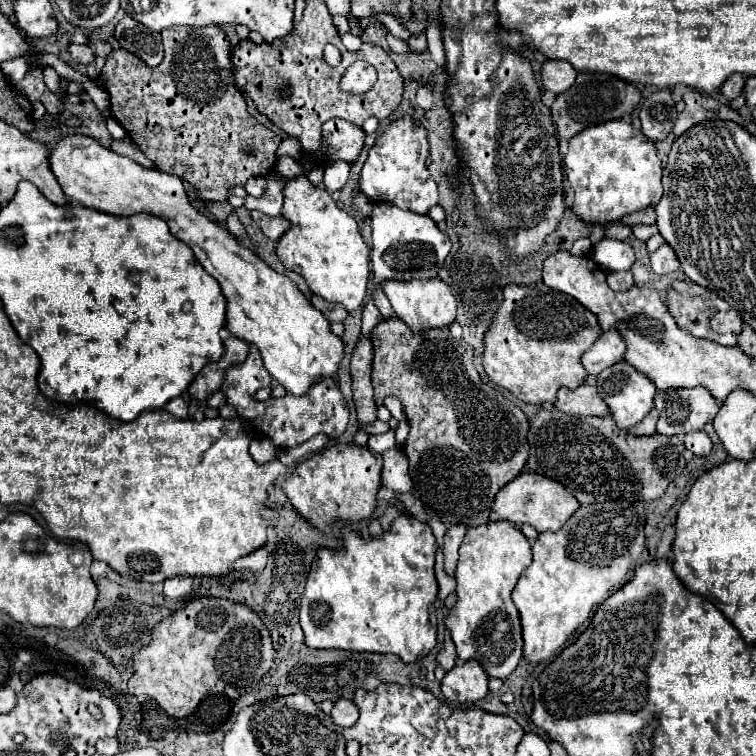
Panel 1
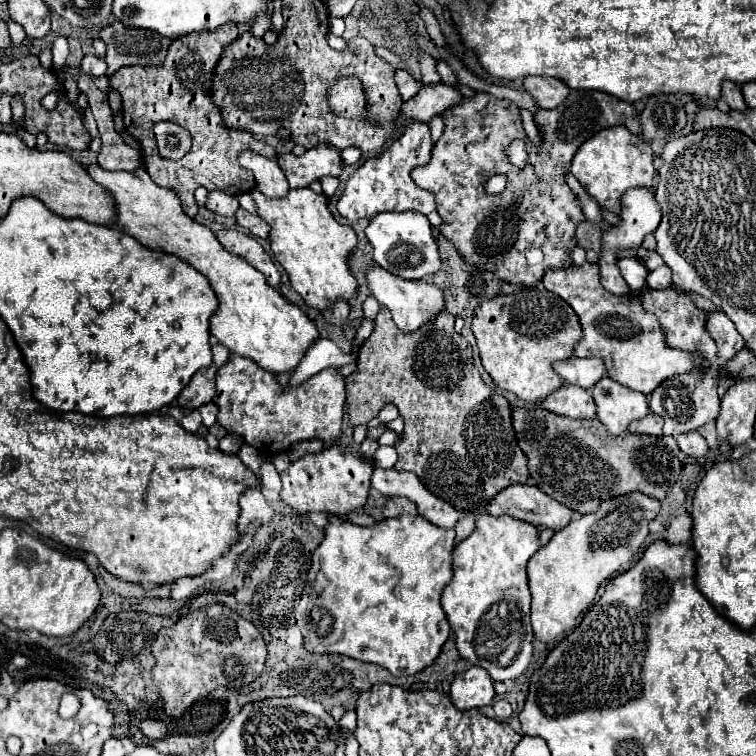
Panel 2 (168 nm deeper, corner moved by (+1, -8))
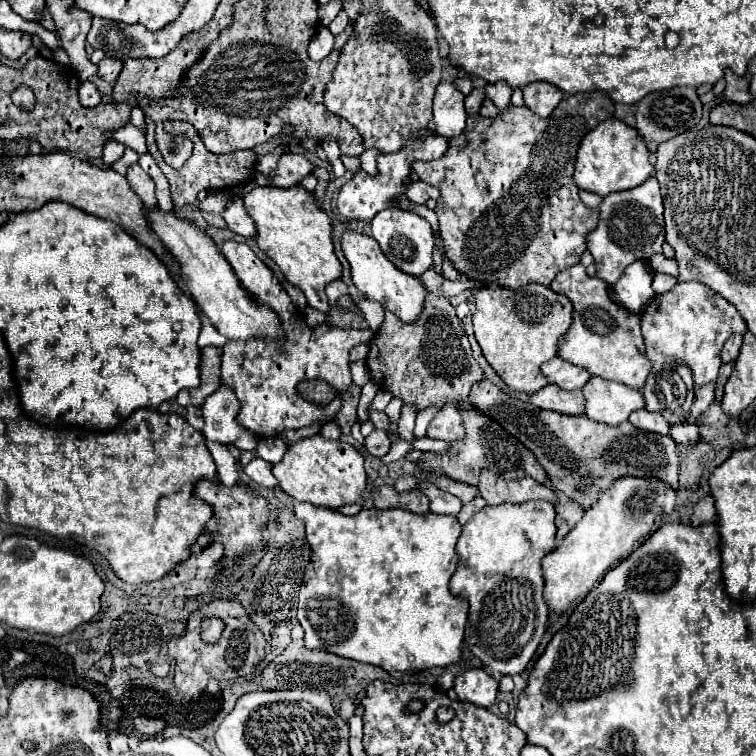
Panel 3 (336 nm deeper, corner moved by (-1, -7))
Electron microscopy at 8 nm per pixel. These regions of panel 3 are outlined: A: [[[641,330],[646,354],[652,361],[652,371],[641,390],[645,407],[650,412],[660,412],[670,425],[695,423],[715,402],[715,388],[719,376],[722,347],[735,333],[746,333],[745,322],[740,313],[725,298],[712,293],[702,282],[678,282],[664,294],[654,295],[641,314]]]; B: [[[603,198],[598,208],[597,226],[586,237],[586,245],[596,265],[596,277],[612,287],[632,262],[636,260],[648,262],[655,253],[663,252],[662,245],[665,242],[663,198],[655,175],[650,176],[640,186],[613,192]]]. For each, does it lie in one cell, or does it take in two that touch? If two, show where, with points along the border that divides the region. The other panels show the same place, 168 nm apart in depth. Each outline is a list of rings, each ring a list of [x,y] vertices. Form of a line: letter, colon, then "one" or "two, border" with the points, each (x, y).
A: one
B: one

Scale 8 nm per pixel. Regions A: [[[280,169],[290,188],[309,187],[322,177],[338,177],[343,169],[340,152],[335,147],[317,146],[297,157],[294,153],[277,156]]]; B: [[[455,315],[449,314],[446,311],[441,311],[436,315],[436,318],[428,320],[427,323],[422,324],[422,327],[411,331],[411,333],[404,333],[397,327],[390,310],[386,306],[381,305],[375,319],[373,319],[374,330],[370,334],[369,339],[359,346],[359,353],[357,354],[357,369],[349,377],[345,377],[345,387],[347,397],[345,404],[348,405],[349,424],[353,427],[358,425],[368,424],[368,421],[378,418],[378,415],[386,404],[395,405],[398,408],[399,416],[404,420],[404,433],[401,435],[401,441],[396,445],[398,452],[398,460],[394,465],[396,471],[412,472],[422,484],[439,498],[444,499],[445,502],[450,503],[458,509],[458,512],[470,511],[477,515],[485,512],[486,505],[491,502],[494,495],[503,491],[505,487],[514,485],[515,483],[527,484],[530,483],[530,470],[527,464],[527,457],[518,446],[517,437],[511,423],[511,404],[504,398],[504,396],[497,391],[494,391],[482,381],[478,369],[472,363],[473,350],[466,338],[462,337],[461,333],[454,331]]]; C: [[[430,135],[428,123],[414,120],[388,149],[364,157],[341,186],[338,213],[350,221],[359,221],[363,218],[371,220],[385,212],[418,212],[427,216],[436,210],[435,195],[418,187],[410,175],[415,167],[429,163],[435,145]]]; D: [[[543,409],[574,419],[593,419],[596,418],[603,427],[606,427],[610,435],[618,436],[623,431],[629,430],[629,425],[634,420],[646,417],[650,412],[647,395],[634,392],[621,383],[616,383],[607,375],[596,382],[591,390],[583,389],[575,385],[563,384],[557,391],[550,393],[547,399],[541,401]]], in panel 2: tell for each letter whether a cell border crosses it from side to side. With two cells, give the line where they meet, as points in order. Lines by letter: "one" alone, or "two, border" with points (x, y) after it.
A: one
B: one
C: one
D: two, border (591, 390), (594, 404), (596, 417)

